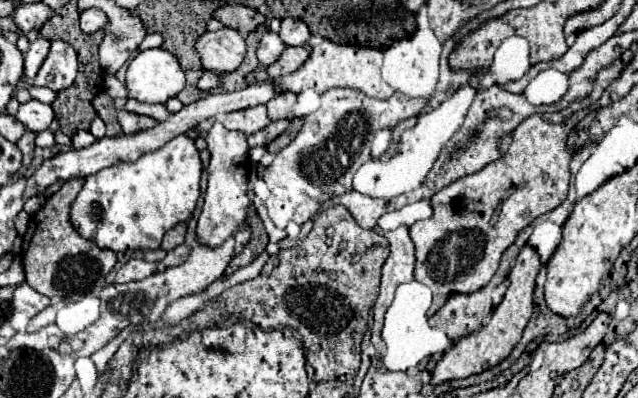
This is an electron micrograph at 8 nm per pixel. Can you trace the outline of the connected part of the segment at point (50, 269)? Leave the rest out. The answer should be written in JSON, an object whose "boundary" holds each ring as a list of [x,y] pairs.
{"boundary":[[[69,180],[61,186],[59,192],[49,196],[41,210],[31,214],[27,234],[23,236],[21,262],[25,268],[25,278],[31,288],[39,294],[61,300],[65,296],[83,296],[95,288],[95,284],[113,270],[117,258],[115,252],[97,248],[91,240],[79,236],[79,232],[69,224],[69,204],[75,200],[81,190],[81,180]]]}

